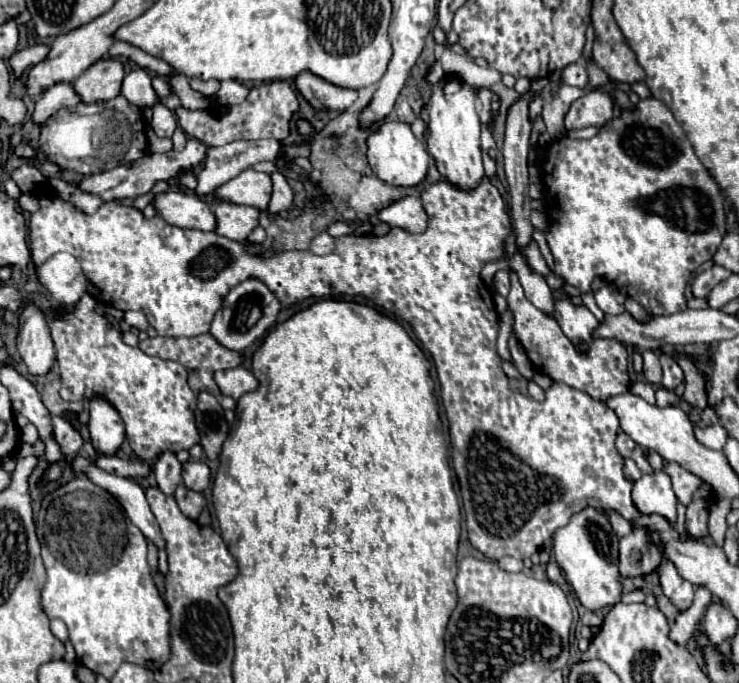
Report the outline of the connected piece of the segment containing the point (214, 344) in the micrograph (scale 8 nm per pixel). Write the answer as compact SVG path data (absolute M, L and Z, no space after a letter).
M201 334L201 336L193 336L193 338L165 338L165 336L155 336L155 338L147 338L141 340L139 348L149 354L149 356L159 356L163 360L175 360L179 364L183 364L189 372L189 386L195 394L199 392L215 392L213 396L219 396L219 386L213 380L215 370L225 370L225 368L237 368L245 362L245 356L241 352L233 352L223 348L217 340L213 340L211 334Z

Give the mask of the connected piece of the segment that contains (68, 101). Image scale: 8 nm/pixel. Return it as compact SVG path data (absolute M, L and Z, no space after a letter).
M53 84L51 88L47 88L41 98L37 100L35 104L35 110L33 110L33 116L31 120L35 124L45 124L57 110L65 108L65 106L77 106L81 100L79 96L75 94L73 86L71 84Z

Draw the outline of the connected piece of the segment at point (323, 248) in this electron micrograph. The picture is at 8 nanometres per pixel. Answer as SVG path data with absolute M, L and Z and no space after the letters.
M321 232L317 238L313 238L309 250L311 250L313 254L329 254L329 252L333 252L333 248L335 248L333 238L331 238L327 232Z

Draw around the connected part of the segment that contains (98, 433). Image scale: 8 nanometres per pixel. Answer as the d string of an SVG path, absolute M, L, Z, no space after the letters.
M105 398L91 400L89 434L93 448L103 456L115 456L125 440L123 420Z

